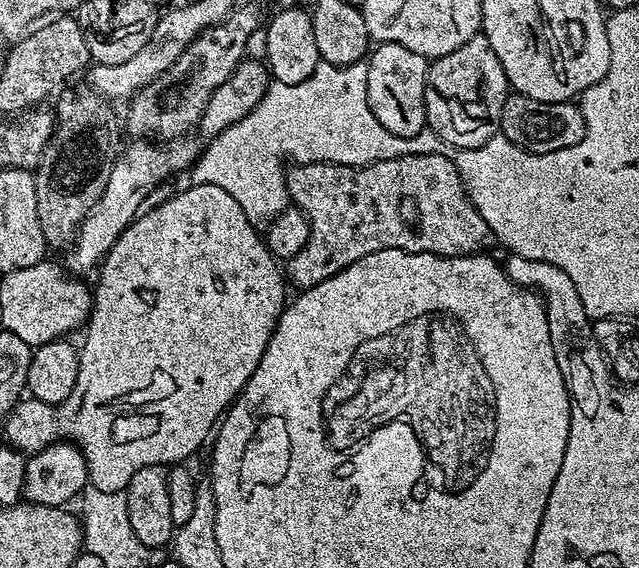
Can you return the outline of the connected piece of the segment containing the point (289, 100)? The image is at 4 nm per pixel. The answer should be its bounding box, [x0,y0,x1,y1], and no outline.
[189,60,444,223]

